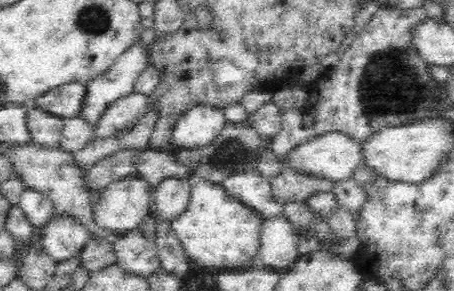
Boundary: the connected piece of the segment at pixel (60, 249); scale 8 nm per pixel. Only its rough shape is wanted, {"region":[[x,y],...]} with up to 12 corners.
{"region":[[61,214],[40,243],[59,261],[75,258],[91,233],[73,214]]}

